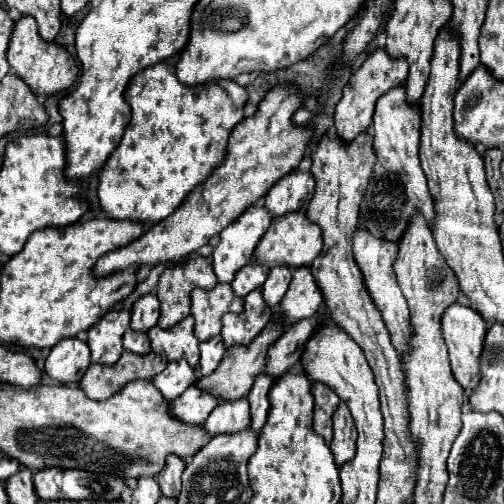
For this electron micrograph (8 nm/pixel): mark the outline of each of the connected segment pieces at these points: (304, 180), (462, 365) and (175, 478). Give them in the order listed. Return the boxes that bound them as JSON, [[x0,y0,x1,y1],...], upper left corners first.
[[265,172,315,216],[441,304,487,394],[157,456,185,498]]

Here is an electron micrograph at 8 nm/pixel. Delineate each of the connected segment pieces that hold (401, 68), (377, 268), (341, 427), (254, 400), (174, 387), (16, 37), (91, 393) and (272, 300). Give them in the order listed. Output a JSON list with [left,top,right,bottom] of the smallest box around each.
[[335,48,407,140],[353,228,411,354],[329,402,357,466],[247,374,273,434],[151,360,197,402],[7,16,79,96],[79,350,165,400],[261,268,291,308]]

